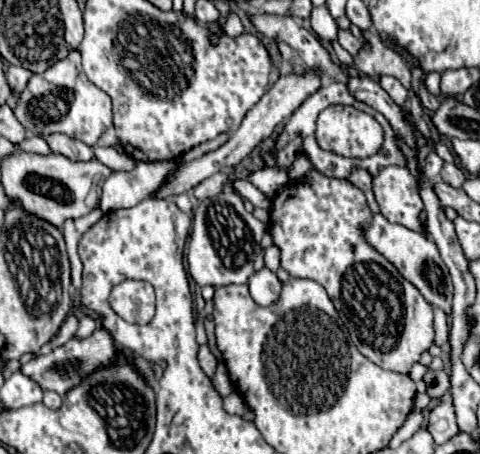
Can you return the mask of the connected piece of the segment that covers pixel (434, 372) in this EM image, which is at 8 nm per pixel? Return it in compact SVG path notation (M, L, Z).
M428 369L428 373L424 375L424 383L426 383L426 393L430 399L440 399L446 393L450 393L450 373L444 369Z

